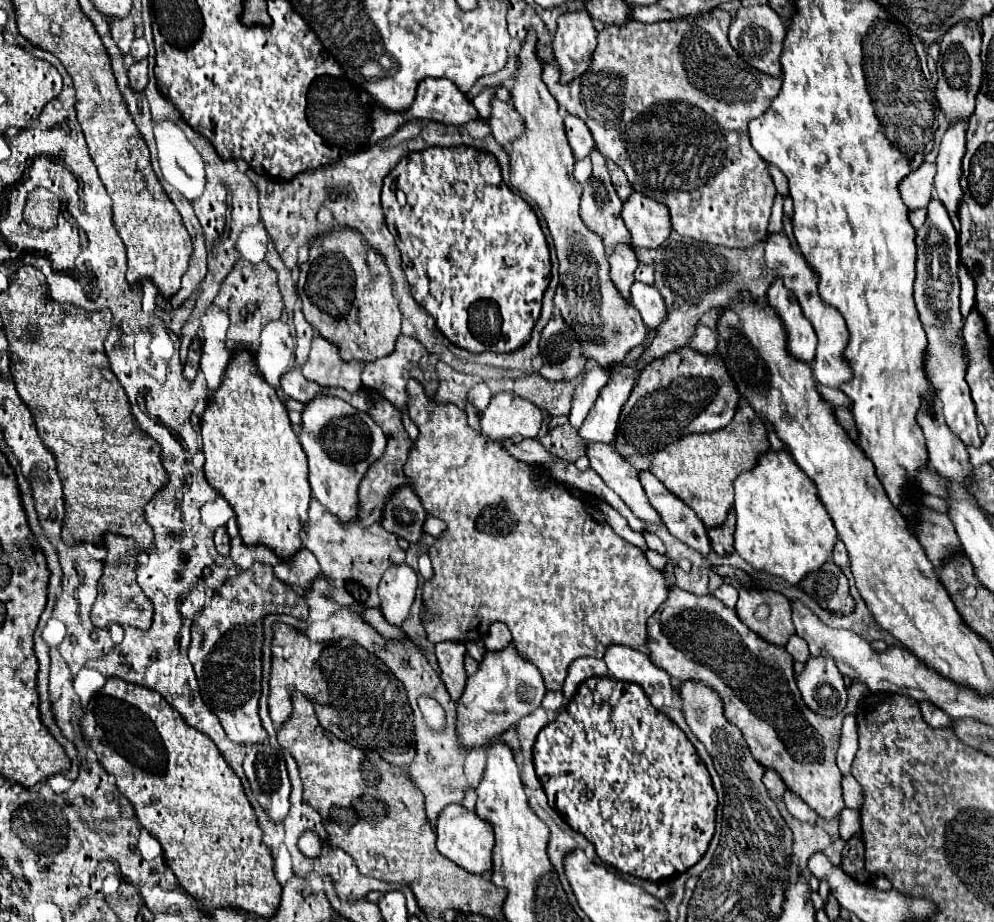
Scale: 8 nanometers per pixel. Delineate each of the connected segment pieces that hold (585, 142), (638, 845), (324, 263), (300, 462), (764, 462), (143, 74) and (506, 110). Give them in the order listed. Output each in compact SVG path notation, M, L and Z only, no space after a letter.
M569 114L569 116L565 116L565 128L567 128L567 138L575 152L575 158L587 158L595 148L593 136L591 136L587 124L583 120L579 120L577 116Z
M585 680L575 698L559 710L557 720L549 722L537 736L533 762L549 806L595 846L603 862L619 872L651 882L683 874L703 858L715 832L717 794L711 776L683 730L651 706L643 688L611 680L607 688L599 688L603 692L599 698L597 680Z
M351 228L333 230L319 242L311 246L309 260L301 266L301 278L297 284L297 294L303 300L303 314L307 322L331 344L339 348L339 356L343 362L373 362L377 358L389 356L395 350L395 342L401 334L401 312L397 298L393 296L391 276L387 276L387 266L383 264L383 256L375 256L363 240L359 240L357 232Z
M239 350L233 354L233 358L229 360L227 364L227 370L225 370L225 376L223 376L223 382L221 386L215 390L215 394L209 398L209 406L205 408L203 416L201 416L201 436L203 436L203 452L207 456L205 460L205 478L207 482L231 504L231 508L235 510L237 514L237 524L239 524L239 532L241 532L241 538L245 544L265 544L269 548L275 550L275 554L279 554L281 558L289 560L299 548L301 548L301 538L299 538L299 532L303 530L305 522L307 522L307 506L309 506L309 498L311 498L311 488L307 484L307 458L305 458L305 452L299 444L299 438L297 434L293 432L293 426L291 426L291 420L289 420L289 414L287 414L287 408L285 404L279 400L277 396L277 390L273 386L269 386L265 382L265 378L259 374L257 370L257 364L255 364L255 358L249 350Z
M787 448L767 450L759 454L757 464L739 474L733 480L735 490L735 512L737 512L737 530L735 530L735 550L743 560L747 560L755 570L765 570L773 576L787 580L789 584L799 584L807 572L821 568L833 552L837 530L833 526L831 516L827 514L823 502L817 496L817 488L811 478L797 466Z
M143 58L143 60L129 66L129 86L137 92L143 92L147 82L149 82L149 78L147 78L147 60Z
M497 98L491 100L491 116L487 120L493 138L501 144L507 146L519 132L523 132L523 124L519 122L519 116L515 116L515 108L511 108L509 102L501 102Z

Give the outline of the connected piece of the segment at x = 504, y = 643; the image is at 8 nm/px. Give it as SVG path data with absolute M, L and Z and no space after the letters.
M495 622L489 628L489 634L485 636L485 646L489 652L501 652L511 644L511 632L503 622Z

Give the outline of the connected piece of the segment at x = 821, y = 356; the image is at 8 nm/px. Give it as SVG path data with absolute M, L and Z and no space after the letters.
M773 234L767 242L765 242L765 262L767 268L775 272L777 278L783 280L783 284L797 296L803 316L813 324L815 334L817 334L817 354L815 354L815 362L813 362L813 374L815 380L819 380L825 386L837 388L839 384L851 380L851 368L849 364L843 360L843 348L847 346L849 340L849 332L845 328L845 320L843 316L837 312L837 308L825 304L819 296L817 290L817 274L815 270L809 266L809 262L803 258L801 252L791 248L791 242L785 234Z

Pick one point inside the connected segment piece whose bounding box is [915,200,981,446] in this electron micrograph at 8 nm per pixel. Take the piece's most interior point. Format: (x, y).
(937, 289)

